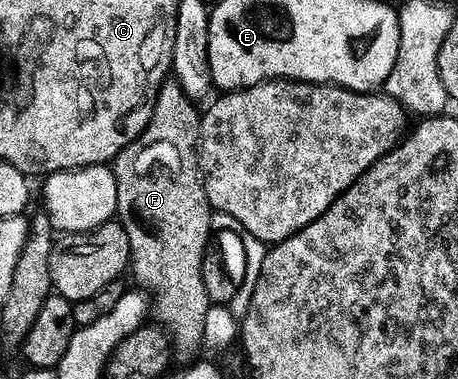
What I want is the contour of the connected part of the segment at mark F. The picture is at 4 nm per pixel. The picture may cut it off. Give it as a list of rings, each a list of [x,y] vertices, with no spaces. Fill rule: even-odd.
[[[170,76],[163,82],[160,92],[156,96],[156,104],[152,108],[152,116],[148,120],[148,124],[144,128],[144,132],[140,132],[140,136],[136,136],[136,140],[129,142],[126,147],[114,157],[112,169],[114,171],[114,179],[116,180],[116,196],[118,197],[118,213],[117,221],[121,222],[124,232],[128,232],[128,244],[130,245],[130,261],[132,263],[132,274],[134,270],[134,278],[139,282],[141,289],[147,295],[152,296],[152,318],[157,325],[161,326],[167,334],[170,335],[172,350],[175,355],[178,354],[182,358],[193,359],[198,349],[203,349],[204,343],[204,316],[208,316],[208,308],[212,303],[208,300],[208,292],[204,292],[204,279],[200,277],[200,264],[204,260],[204,252],[207,246],[212,242],[211,215],[212,207],[210,201],[206,198],[206,193],[202,187],[202,176],[198,168],[198,123],[200,121],[200,110],[195,99],[190,98],[184,88],[180,88],[178,79]]]

